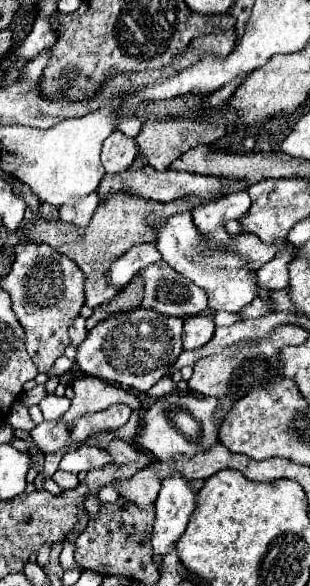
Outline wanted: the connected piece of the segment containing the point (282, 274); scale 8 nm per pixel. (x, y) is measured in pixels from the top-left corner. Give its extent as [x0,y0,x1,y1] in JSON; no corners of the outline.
[257,253,293,291]

